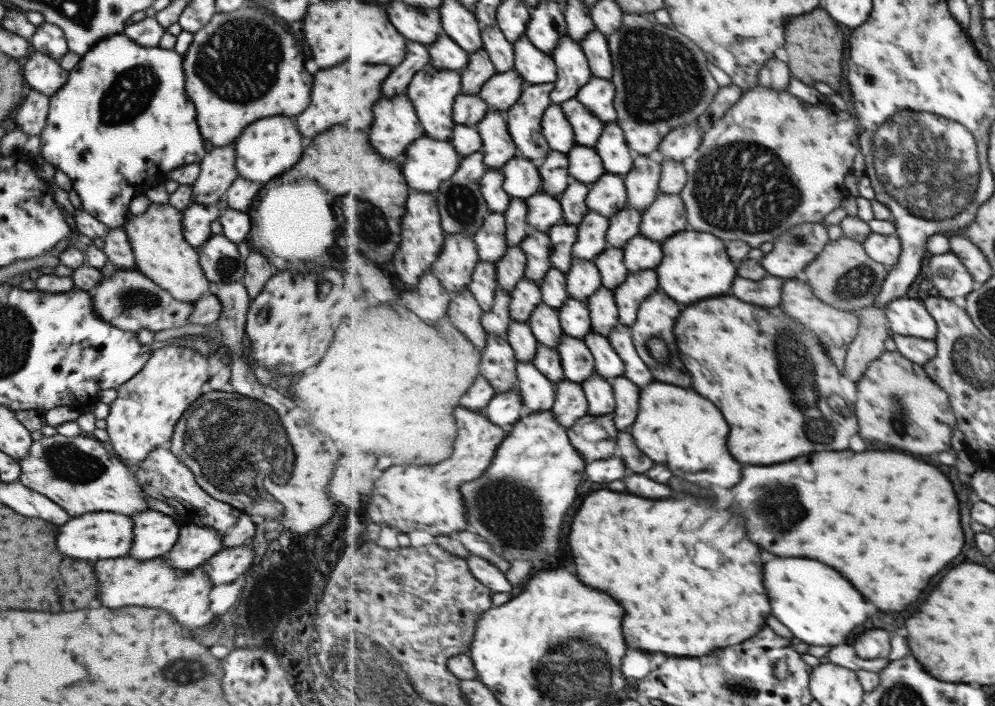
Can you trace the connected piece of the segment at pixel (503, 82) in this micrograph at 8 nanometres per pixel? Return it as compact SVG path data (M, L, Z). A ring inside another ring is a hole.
M517 69L497 73L490 78L479 96L483 97L491 109L508 110L520 98L523 86L527 84Z

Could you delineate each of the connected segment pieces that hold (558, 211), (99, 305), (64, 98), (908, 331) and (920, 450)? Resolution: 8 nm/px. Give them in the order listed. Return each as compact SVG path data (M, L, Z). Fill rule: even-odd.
M540 190L526 200L528 221L531 229L550 234L550 230L564 220L560 199Z
M117 268L113 275L102 278L89 292L97 316L112 327L137 334L140 328L149 332L181 328L188 324L192 306L188 302L175 300L166 290L159 288L150 278L137 270Z
M122 32L111 34L99 39L85 54L80 56L79 62L68 71L67 81L63 87L59 88L53 96L48 98L48 113L45 126L39 134L41 145L41 157L50 164L54 170L59 170L69 177L72 182L72 189L78 194L81 208L87 214L100 220L107 228L121 228L126 220L128 204L134 196L141 195L144 190L153 188L157 184L164 182L169 172L178 166L199 162L206 153L203 149L204 138L199 134L199 127L196 123L195 110L193 104L187 100L183 84L182 55L173 49L163 49L161 47L146 47L133 42Z
M905 296L896 298L885 309L889 327L894 333L925 340L935 340L938 337L938 322L924 301Z
M898 350L885 351L876 364L868 366L863 378L857 382L856 410L859 418L859 438L889 442L895 448L913 454L935 454L952 450L951 438L956 430L958 418L949 394L926 374L924 365L911 362Z

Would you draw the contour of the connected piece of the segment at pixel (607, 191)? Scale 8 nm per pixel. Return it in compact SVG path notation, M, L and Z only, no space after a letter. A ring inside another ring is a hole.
M607 172L591 184L587 204L590 209L610 219L628 206L628 198L624 176Z

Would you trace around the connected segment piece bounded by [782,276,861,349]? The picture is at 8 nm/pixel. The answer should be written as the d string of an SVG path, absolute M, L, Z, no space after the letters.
M803 276L787 279L784 282L782 302L785 312L799 318L808 329L811 329L823 342L825 349L833 348L833 346L847 346L859 332L861 320L855 311L841 310L823 302Z

